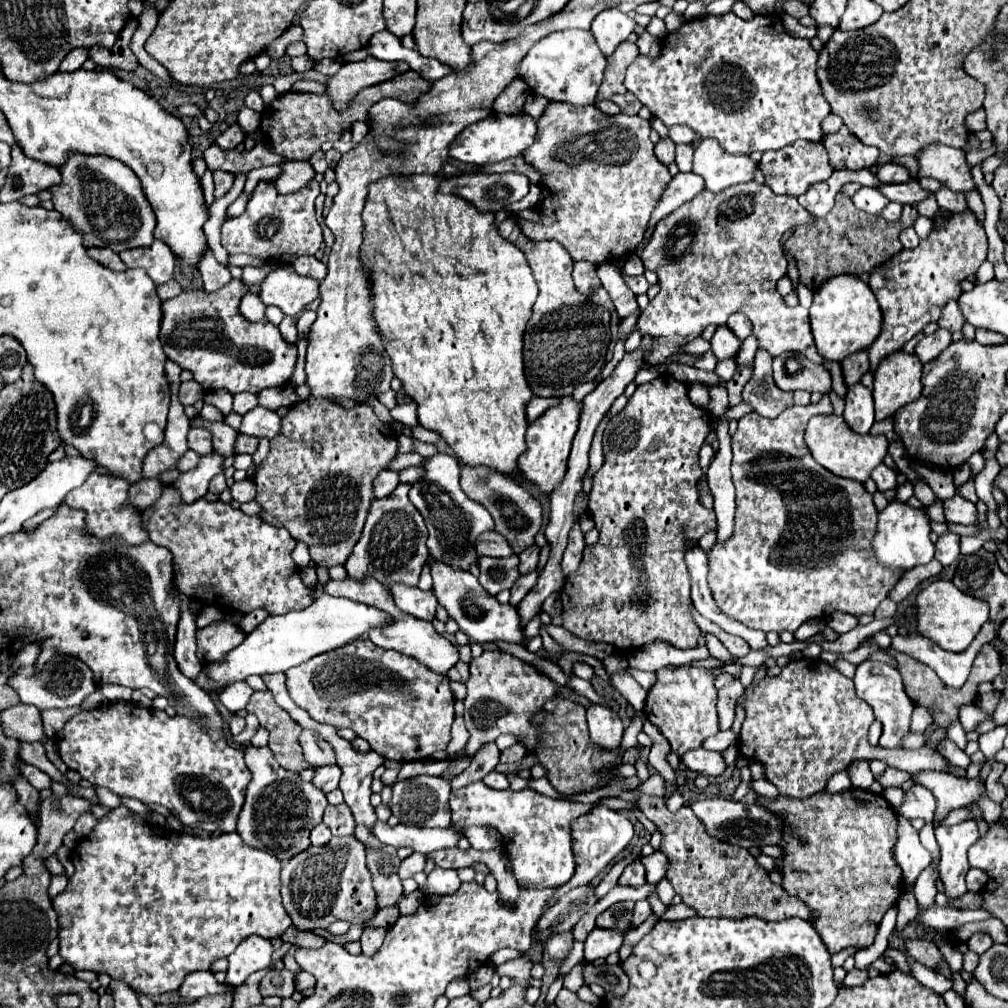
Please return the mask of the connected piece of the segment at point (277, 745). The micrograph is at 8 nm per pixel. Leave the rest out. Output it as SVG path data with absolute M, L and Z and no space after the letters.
M269 690L255 692L247 704L247 712L255 714L259 718L259 724L271 732L269 748L275 760L279 762L279 766L291 772L301 772L311 768L303 758L301 746L297 740L302 732L301 726L289 718L289 714L273 700Z

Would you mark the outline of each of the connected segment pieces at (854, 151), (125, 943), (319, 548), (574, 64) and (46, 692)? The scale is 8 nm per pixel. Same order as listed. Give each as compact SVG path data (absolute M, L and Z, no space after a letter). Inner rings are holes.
M845 126L835 134L823 136L823 146L827 148L833 170L863 170L877 166L879 150L859 142Z
M125 806L115 808L111 814L103 816L97 826L93 828L93 832L89 834L87 840L81 840L79 846L73 850L71 860L75 864L75 876L69 880L67 888L53 898L53 908L59 916L59 954L65 958L65 962L69 962L74 970L93 970L93 972L105 972L113 979L127 982L131 988L141 992L141 994L165 994L165 992L173 992L179 990L179 986L183 984L183 978L191 972L197 970L209 970L211 964L219 958L229 956L239 942L243 942L245 938L257 934L261 938L273 938L273 936L281 936L289 926L291 926L291 918L287 916L283 904L281 904L281 860L275 858L273 854L267 854L263 850L251 848L247 846L241 836L237 832L231 834L221 834L217 838L193 838L189 834L175 834L163 828L155 828L151 824L145 822L135 822L131 818L131 810L127 810Z
M307 398L289 408L289 414L283 418L281 434L271 440L269 456L255 474L257 502L263 506L261 518L271 526L287 528L297 542L305 542L317 566L331 568L345 564L359 540L367 510L373 502L373 478L387 468L395 454L397 434L377 418L371 406L357 404L353 408L343 408L327 398ZM315 442L321 444L321 452L313 450Z
M561 30L539 40L519 64L519 78L539 96L569 104L593 104L603 80L605 56L589 30Z
M27 644L19 650L15 658L15 676L9 680L9 686L19 694L23 704L33 704L39 710L47 708L69 708L69 706L79 706L93 690L95 682L91 676L91 670L79 662L77 658L71 656L55 656L41 672L35 672L31 666L31 652L39 650L35 644Z

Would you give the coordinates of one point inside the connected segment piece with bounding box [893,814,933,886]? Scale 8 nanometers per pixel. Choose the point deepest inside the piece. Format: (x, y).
(909, 852)

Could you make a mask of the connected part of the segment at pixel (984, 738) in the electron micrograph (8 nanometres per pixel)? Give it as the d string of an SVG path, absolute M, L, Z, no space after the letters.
M995 728L993 732L987 732L987 734L981 734L981 736L979 736L981 752L985 754L985 758L987 759L986 765L983 766L979 773L979 777L983 783L986 782L993 762L995 762L995 754L1003 748L1003 740L1005 740L1005 736L1007 736L1007 730L1005 730L1005 728Z

